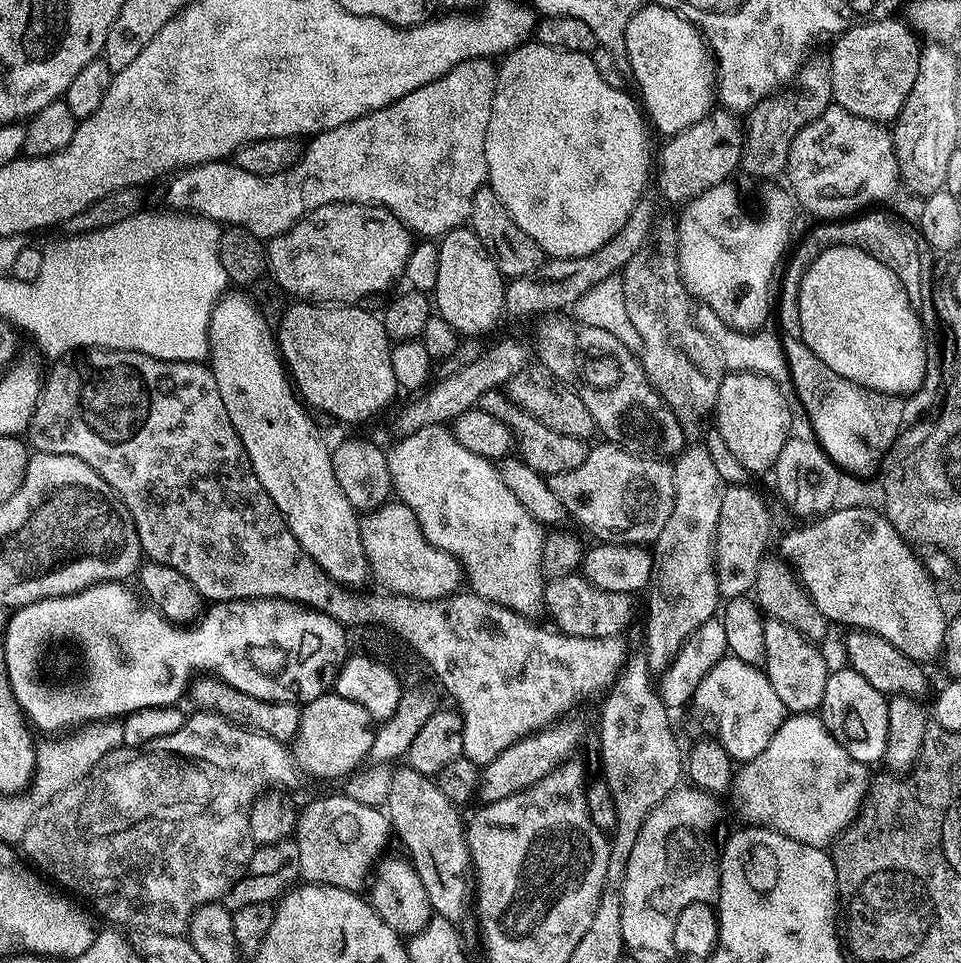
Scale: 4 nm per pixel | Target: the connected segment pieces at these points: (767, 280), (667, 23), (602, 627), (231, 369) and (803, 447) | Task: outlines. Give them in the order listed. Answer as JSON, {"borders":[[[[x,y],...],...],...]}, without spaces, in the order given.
{"borders":[[[[725,182],[714,186],[683,205],[681,212],[684,213],[678,219],[681,272],[684,275],[684,284],[693,297],[713,307],[726,323],[738,329],[756,330],[765,323],[763,320],[767,316],[769,319],[768,291],[771,288],[773,291],[774,277],[789,251],[788,239],[792,236],[792,223],[796,220],[798,205],[791,191],[783,192],[776,188],[764,204],[764,213],[755,220],[744,213],[740,196],[730,185],[731,183]]],[[[655,2],[645,3],[643,8],[636,11],[634,18],[630,18],[630,26],[626,26],[626,54],[631,79],[640,87],[639,99],[643,111],[651,127],[661,132],[661,137],[676,136],[713,111],[716,61],[704,37],[700,35],[700,29],[685,16],[679,16],[674,10],[658,6]]],[[[583,575],[548,580],[544,586],[543,607],[552,615],[551,623],[567,636],[610,638],[620,636],[632,618],[633,597],[627,592],[606,592],[593,587]]],[[[236,295],[240,296],[228,296],[220,305],[217,303],[213,307],[209,328],[210,367],[218,394],[222,394],[226,414],[230,414],[234,430],[238,430],[242,438],[242,446],[250,458],[254,474],[258,474],[258,482],[262,482],[274,506],[278,506],[286,526],[294,538],[298,538],[301,553],[322,566],[325,574],[336,583],[345,586],[360,584],[370,576],[361,517],[350,506],[346,494],[342,494],[342,486],[338,486],[338,478],[334,478],[329,445],[324,445],[323,438],[316,436],[316,424],[308,417],[309,409],[298,399],[290,383],[273,325],[262,318],[247,295]]],[[[793,435],[782,446],[778,462],[774,469],[776,488],[780,491],[780,500],[796,516],[819,518],[835,509],[838,480],[842,472],[835,462],[823,451],[815,439],[803,440],[803,435]]]]}

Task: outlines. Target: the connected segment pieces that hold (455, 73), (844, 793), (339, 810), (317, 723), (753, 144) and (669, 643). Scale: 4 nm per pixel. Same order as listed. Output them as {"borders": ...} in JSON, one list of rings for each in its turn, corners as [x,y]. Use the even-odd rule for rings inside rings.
{"borders":[[[[488,58],[462,62],[458,66],[454,66],[454,70],[442,74],[442,78],[438,78],[426,86],[418,86],[418,90],[410,90],[410,94],[398,98],[390,106],[382,106],[378,110],[368,112],[365,116],[359,116],[356,120],[346,122],[334,130],[320,132],[317,136],[311,137],[307,141],[306,147],[301,151],[299,162],[293,168],[287,168],[286,171],[279,172],[273,176],[255,176],[246,170],[242,170],[235,162],[217,162],[214,164],[189,166],[177,171],[167,181],[167,183],[169,182],[168,204],[172,208],[177,208],[180,212],[193,212],[196,216],[205,216],[208,220],[217,220],[220,226],[245,228],[261,238],[281,236],[283,232],[288,232],[292,229],[293,224],[297,220],[303,220],[309,212],[318,210],[327,204],[379,204],[387,212],[393,212],[407,226],[409,232],[417,237],[439,238],[444,236],[450,230],[469,223],[472,215],[474,194],[478,194],[478,190],[485,187],[488,178],[488,167],[486,166],[486,126],[490,126],[490,110],[492,109],[494,94],[496,93],[496,70],[497,65]]],[[[792,714],[784,719],[782,726],[778,726],[778,734],[774,734],[774,738],[770,738],[770,746],[766,746],[766,750],[762,750],[762,754],[758,754],[758,758],[747,761],[743,765],[744,768],[735,773],[734,785],[740,794],[740,800],[744,803],[744,808],[748,811],[749,821],[755,822],[757,825],[765,828],[772,828],[778,834],[786,834],[786,838],[794,838],[794,842],[802,842],[806,846],[814,846],[815,848],[827,849],[829,845],[835,841],[836,837],[843,832],[846,826],[850,826],[850,822],[858,814],[860,803],[864,800],[864,795],[868,793],[870,783],[869,769],[862,762],[858,762],[854,758],[850,758],[850,754],[846,754],[846,750],[836,741],[826,730],[824,721],[816,714]]],[[[343,794],[320,796],[305,808],[303,805],[296,818],[294,839],[298,846],[300,875],[310,884],[325,884],[359,893],[377,859],[376,851],[387,844],[388,836],[390,840],[390,825],[381,809],[362,806],[360,800]]],[[[335,694],[314,698],[314,702],[302,708],[300,730],[294,741],[297,765],[307,775],[309,772],[312,776],[326,780],[347,778],[368,760],[375,733],[372,716],[365,708],[358,706],[358,702],[350,702],[350,698]]],[[[807,63],[801,69],[794,86],[789,87],[783,94],[769,97],[747,113],[744,153],[740,159],[740,168],[743,171],[748,171],[750,175],[757,176],[760,180],[772,180],[775,176],[783,177],[788,170],[790,148],[798,134],[830,107],[829,69],[825,65],[823,68],[820,64],[812,63]]],[[[702,446],[691,448],[680,454],[672,468],[674,510],[666,526],[662,528],[662,534],[658,534],[652,552],[652,583],[646,589],[648,618],[644,622],[646,638],[643,647],[648,657],[648,664],[653,670],[663,670],[678,652],[682,642],[686,642],[686,638],[690,638],[690,634],[694,634],[694,630],[698,630],[702,622],[713,619],[722,604],[716,577],[716,531],[718,514],[722,514],[722,494],[726,485],[707,450]]]]}

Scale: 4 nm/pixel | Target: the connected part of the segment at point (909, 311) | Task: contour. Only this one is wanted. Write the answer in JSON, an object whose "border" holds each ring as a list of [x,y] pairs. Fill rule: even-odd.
{"border":[[[847,244],[820,252],[804,271],[798,294],[798,310],[804,341],[840,376],[849,376],[856,383],[868,385],[870,390],[895,394],[915,392],[922,384],[926,372],[926,330],[902,282],[898,282],[898,274],[866,250]]]}

